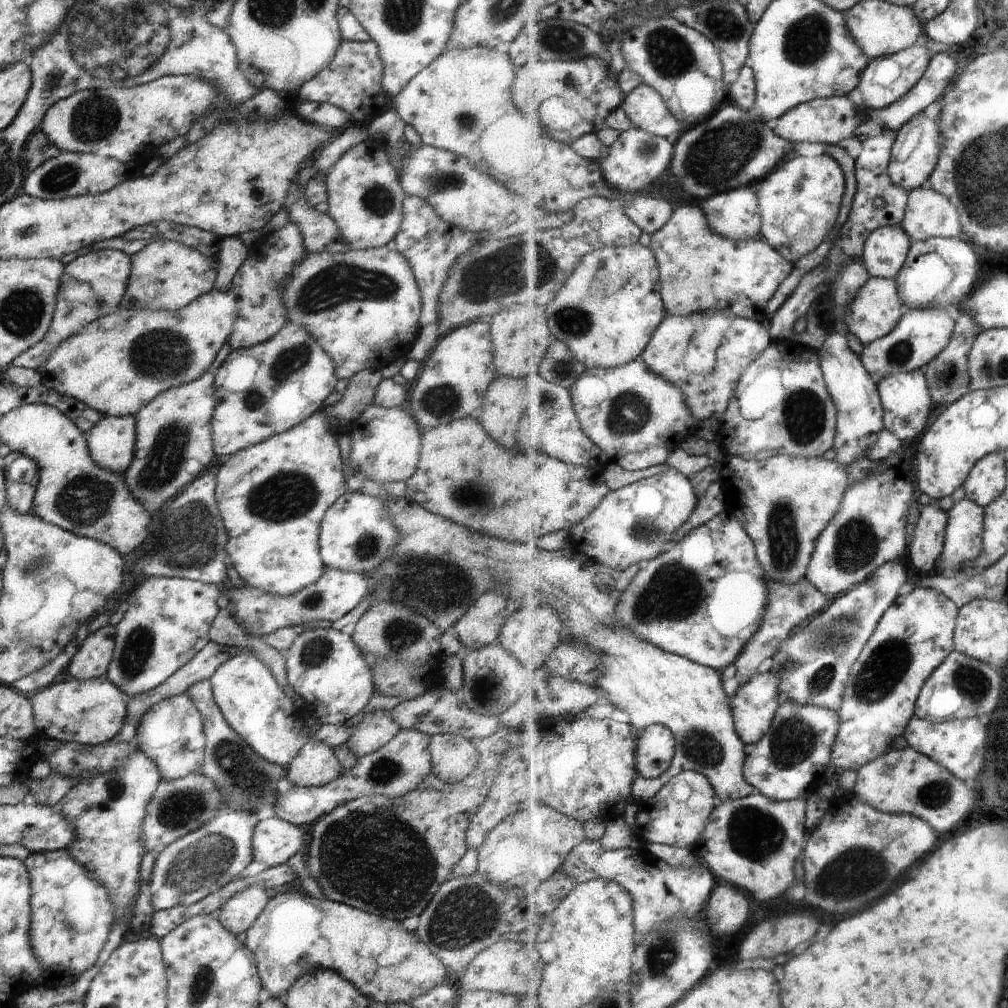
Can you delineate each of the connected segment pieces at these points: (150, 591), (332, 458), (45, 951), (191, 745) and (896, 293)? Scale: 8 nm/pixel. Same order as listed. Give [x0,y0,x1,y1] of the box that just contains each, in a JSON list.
[[106,577,223,699],[215,410,350,596],[24,849,114,987],[133,693,205,781],[846,277,909,346]]

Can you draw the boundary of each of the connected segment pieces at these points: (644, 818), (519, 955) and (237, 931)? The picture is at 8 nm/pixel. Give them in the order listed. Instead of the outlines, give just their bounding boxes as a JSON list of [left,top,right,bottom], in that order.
[[637,771,723,848],[457,941,546,1000],[218,886,269,937]]

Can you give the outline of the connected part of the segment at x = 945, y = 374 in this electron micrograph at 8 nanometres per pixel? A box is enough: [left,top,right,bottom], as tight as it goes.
[923,311,985,405]

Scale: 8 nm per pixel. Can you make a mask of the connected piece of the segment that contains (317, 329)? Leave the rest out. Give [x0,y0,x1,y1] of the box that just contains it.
[279,246,421,379]

